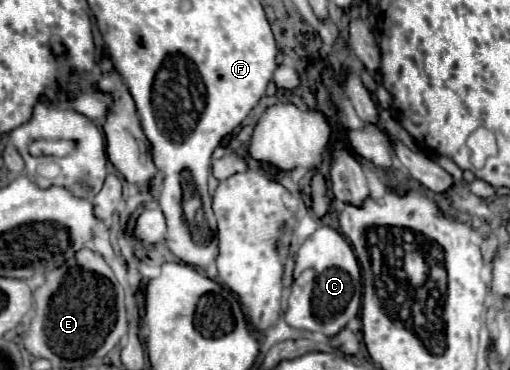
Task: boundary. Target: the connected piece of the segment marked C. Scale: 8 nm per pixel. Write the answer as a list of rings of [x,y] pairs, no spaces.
[[[319,227],[297,251],[295,281],[291,287],[289,309],[285,321],[291,327],[317,331],[327,337],[339,333],[361,305],[361,274],[359,263],[349,243],[333,227]]]

